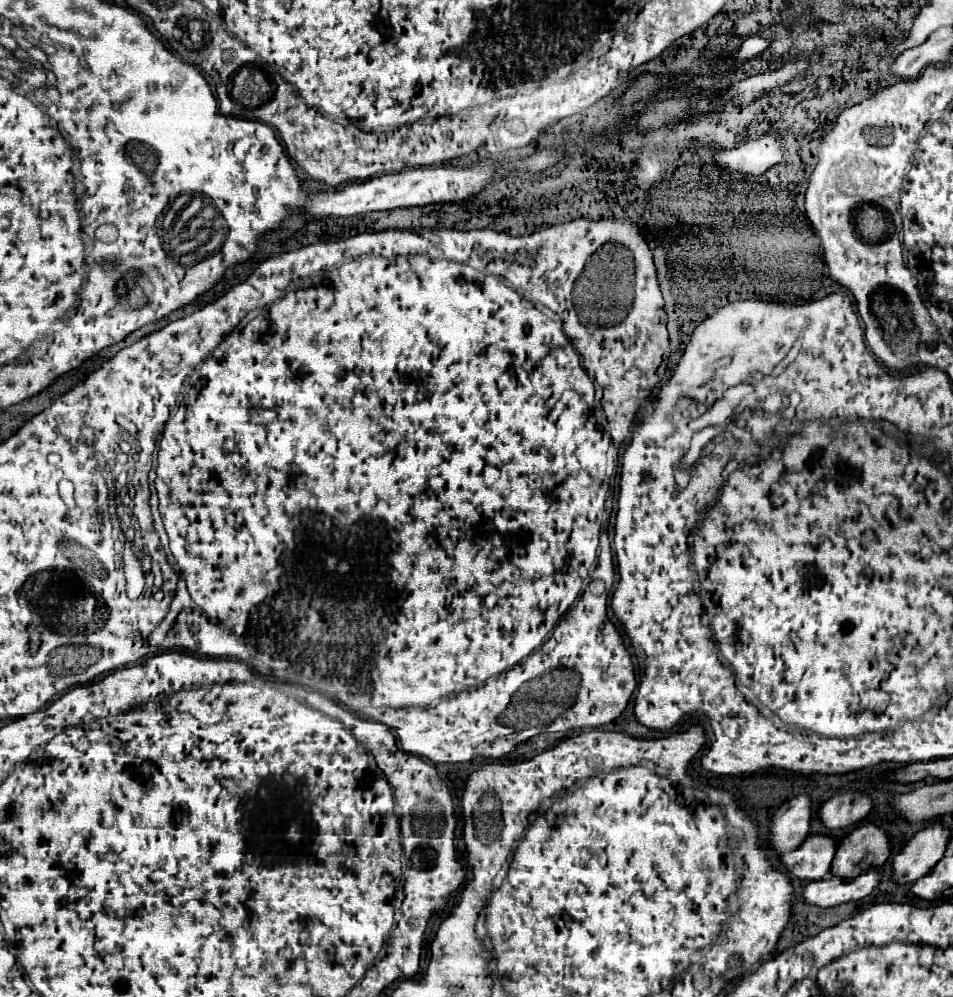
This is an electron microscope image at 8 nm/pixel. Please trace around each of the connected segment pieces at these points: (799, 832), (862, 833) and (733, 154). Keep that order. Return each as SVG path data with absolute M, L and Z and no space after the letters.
M802 794L784 802L772 816L770 844L778 852L790 852L798 848L810 834L812 798Z
M876 822L860 824L840 840L832 860L832 874L854 878L872 866L882 866L890 854L892 840L888 832Z
M762 136L758 140L746 142L740 148L734 148L730 152L722 152L716 156L716 162L720 168L730 168L732 172L742 174L764 174L770 166L776 162L782 162L782 140L778 136Z

